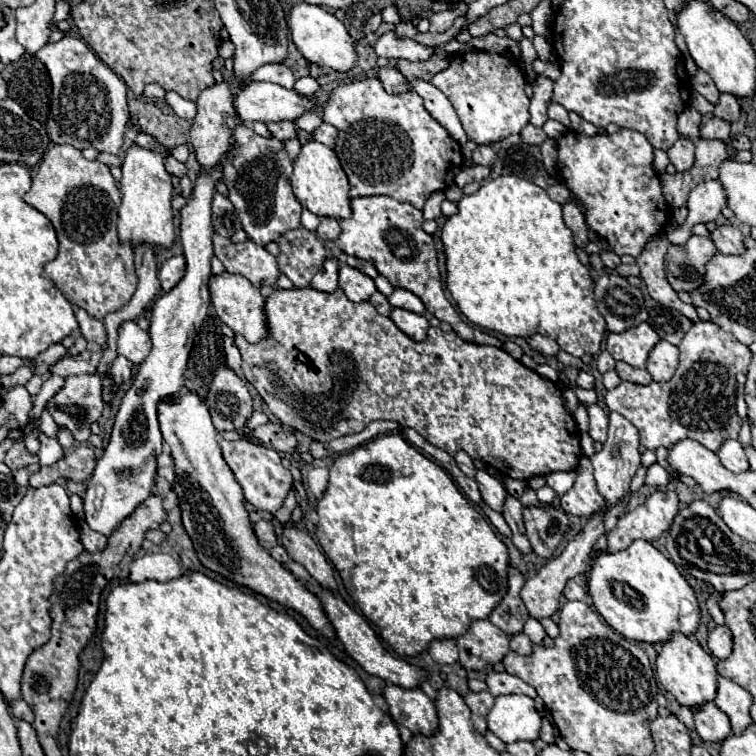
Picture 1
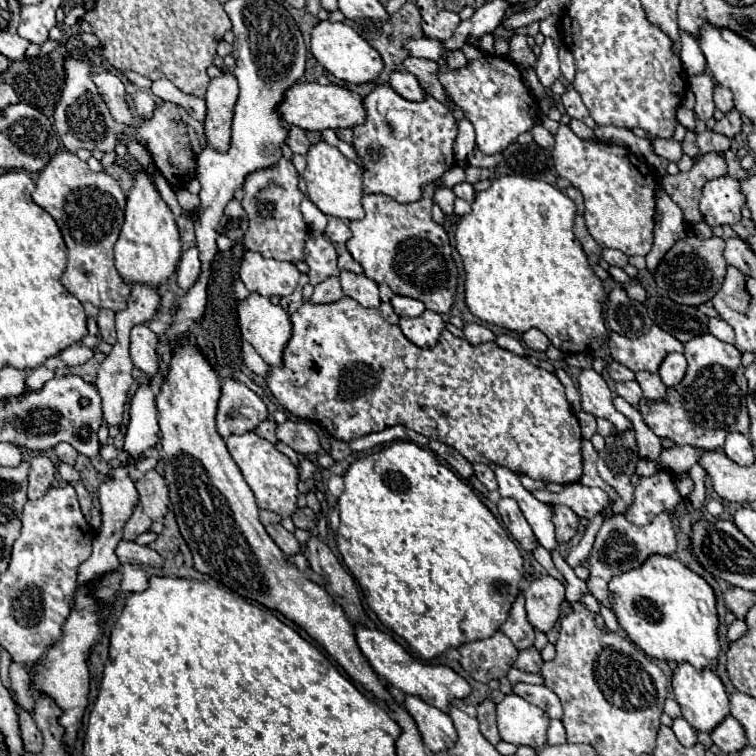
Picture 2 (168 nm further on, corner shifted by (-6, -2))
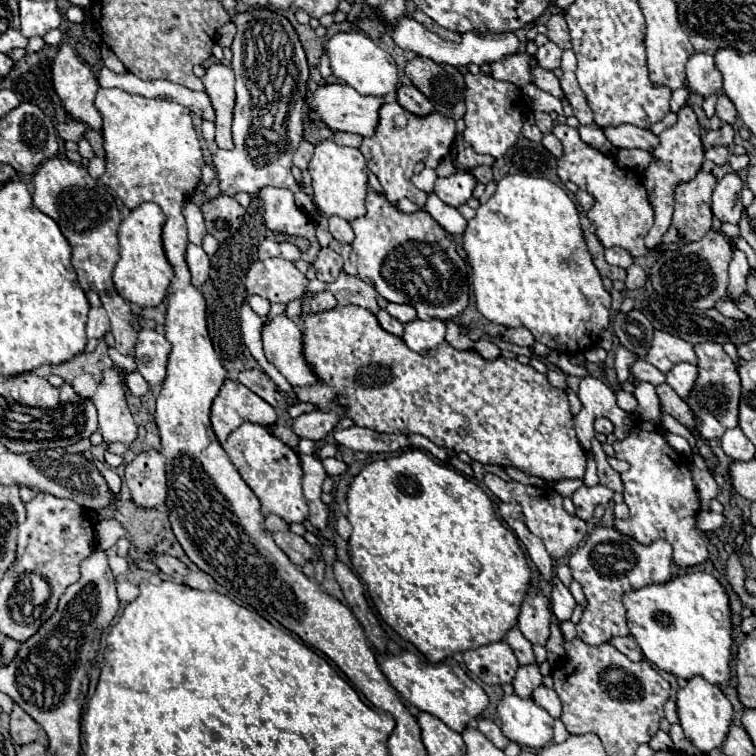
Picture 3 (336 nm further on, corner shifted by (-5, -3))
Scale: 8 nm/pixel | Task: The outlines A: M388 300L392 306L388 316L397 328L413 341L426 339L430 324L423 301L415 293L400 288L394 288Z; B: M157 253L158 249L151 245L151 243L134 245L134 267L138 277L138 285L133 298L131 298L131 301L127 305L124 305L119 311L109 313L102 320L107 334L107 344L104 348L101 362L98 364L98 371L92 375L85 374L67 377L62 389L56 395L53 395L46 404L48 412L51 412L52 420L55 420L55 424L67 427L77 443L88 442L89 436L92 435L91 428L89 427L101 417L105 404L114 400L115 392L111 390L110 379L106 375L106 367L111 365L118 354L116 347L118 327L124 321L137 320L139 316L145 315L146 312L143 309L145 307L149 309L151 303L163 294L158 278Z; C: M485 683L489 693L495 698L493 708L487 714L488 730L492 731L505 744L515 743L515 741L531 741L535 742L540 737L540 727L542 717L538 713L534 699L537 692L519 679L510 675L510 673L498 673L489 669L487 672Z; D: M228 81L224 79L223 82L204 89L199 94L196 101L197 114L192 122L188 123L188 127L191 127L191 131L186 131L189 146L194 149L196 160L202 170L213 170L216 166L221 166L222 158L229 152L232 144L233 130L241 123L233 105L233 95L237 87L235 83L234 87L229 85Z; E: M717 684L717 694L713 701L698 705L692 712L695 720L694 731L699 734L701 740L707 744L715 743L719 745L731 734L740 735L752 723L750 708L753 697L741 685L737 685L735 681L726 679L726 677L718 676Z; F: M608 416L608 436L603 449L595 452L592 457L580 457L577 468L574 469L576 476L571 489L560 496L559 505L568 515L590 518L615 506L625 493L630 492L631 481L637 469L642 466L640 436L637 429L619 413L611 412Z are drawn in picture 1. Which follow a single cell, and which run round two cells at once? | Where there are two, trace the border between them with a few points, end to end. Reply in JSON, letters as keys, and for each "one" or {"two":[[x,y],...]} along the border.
{"A":{"two":[[392,308],[397,306],[426,315]]},"B":{"two":[[97,371],[102,377],[101,396],[106,403]]},"C":{"two":[[494,697],[499,694],[516,693],[526,694],[533,700]]},"D":"one","E":{"two":[[711,702],[727,717],[732,733]]},"F":{"two":[[590,457],[593,478],[607,508]]}}

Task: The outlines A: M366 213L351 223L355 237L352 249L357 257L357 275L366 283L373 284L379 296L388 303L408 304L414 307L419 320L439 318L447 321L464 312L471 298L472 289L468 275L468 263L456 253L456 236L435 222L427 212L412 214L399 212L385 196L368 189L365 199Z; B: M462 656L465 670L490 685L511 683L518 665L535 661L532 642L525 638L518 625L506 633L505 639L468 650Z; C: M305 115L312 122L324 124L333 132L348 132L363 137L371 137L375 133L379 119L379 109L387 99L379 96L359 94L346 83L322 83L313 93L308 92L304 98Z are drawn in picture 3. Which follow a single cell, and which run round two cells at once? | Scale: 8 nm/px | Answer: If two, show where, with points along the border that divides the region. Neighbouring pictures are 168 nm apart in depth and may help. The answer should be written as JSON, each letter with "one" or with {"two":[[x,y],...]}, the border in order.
{"A":"one","B":{"two":[[505,639],[504,641],[512,650],[519,664]]},"C":"one"}

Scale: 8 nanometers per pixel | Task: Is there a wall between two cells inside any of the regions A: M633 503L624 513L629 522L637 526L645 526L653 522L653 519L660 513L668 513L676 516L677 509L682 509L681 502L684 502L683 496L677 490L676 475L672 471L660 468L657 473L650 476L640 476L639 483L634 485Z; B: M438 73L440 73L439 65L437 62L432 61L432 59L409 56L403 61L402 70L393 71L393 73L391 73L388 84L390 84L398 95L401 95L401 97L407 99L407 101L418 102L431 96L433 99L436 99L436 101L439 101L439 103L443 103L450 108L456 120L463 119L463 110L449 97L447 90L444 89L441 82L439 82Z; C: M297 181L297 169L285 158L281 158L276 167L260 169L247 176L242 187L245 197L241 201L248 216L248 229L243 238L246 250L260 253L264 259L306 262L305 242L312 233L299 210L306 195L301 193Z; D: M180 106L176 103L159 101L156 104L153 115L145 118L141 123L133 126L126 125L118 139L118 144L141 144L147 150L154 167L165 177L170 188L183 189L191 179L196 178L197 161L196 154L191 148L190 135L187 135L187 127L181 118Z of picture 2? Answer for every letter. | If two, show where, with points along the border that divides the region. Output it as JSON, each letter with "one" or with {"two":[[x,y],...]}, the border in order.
{"A":"one","B":{"two":[[403,69],[407,70],[418,81],[428,95]]},"C":"one","D":"one"}

